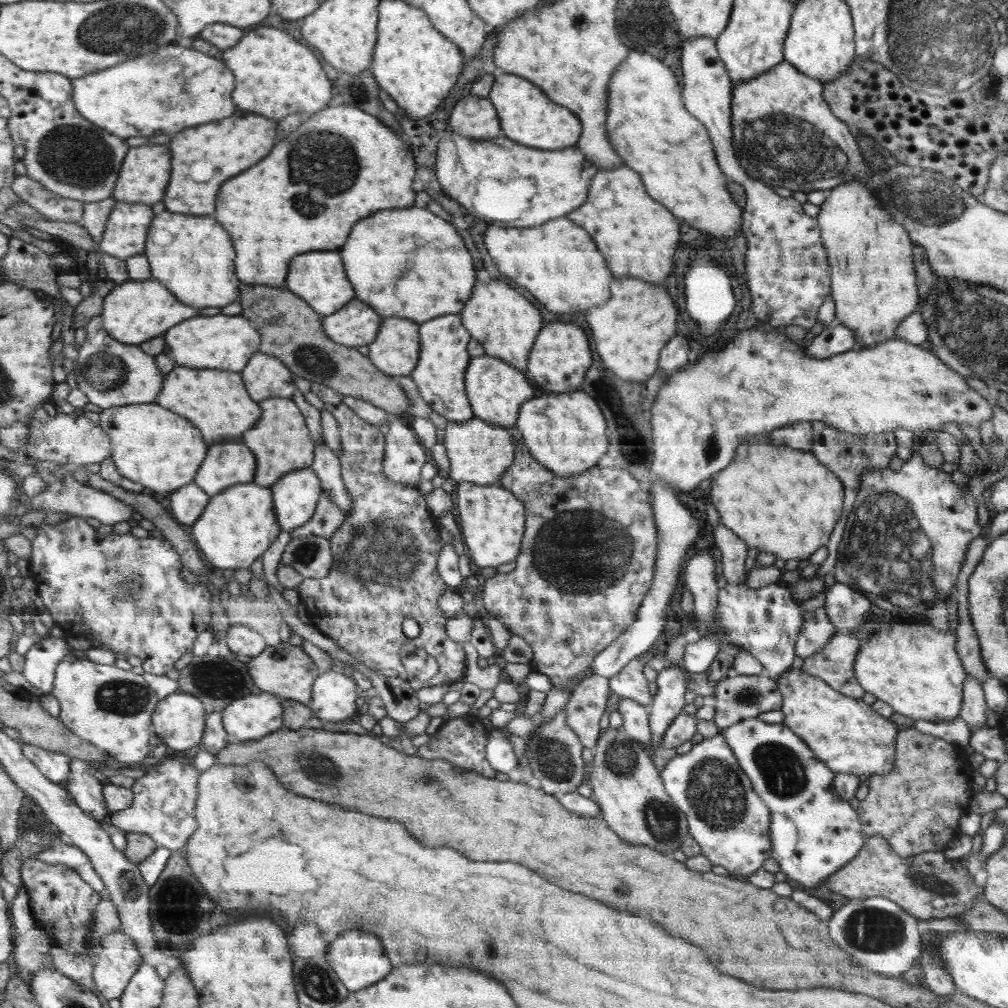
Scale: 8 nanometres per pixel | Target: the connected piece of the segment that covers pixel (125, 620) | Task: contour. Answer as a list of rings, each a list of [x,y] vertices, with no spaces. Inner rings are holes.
[[[71,517],[68,520],[50,525],[42,523],[36,536],[33,547],[33,556],[30,559],[30,576],[36,582],[36,591],[42,596],[47,608],[50,610],[56,624],[64,630],[66,635],[82,636],[92,634],[94,638],[106,644],[117,653],[123,655],[126,653],[138,656],[143,660],[145,672],[166,676],[176,668],[180,658],[188,652],[193,652],[198,637],[206,631],[210,631],[214,620],[214,594],[209,586],[204,582],[199,584],[190,584],[182,576],[182,567],[184,567],[181,553],[173,546],[172,541],[168,538],[161,540],[156,537],[140,537],[135,532],[126,534],[112,533],[107,537],[100,536],[97,528],[90,526],[88,520],[82,517]]]

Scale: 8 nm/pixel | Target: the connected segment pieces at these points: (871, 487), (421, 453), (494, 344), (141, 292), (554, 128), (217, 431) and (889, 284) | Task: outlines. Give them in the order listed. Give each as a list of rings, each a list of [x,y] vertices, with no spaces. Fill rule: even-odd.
[[[913,453],[898,471],[891,470],[889,466],[864,469],[860,473],[859,484],[860,491],[848,515],[844,540],[838,546],[838,559],[831,571],[835,580],[851,585],[869,597],[873,605],[888,613],[913,617],[932,606],[937,596],[947,599],[970,540],[982,532],[976,524],[976,506],[968,487],[952,482],[951,473],[932,468],[918,453]]]
[[[392,418],[389,422],[389,431],[386,434],[386,462],[383,464],[385,476],[390,480],[400,484],[420,484],[420,468],[427,462],[425,447],[423,447],[418,438],[405,420],[401,418]]]
[[[505,279],[490,282],[478,280],[465,309],[459,315],[468,332],[472,334],[472,339],[482,344],[486,355],[498,357],[514,365],[514,368],[526,371],[530,351],[533,350],[542,328],[542,314],[530,300],[514,290],[513,284]]]
[[[130,279],[111,292],[106,298],[104,308],[105,325],[117,340],[125,344],[142,345],[148,340],[157,339],[170,328],[194,318],[194,316],[218,316],[222,313],[220,308],[194,308],[178,300],[178,296],[164,284],[156,279],[148,281],[134,281]]]
[[[499,72],[495,74],[491,91],[487,96],[497,107],[498,116],[502,116],[501,134],[520,144],[530,144],[534,148],[558,150],[576,144],[581,138],[580,120],[564,106],[554,104],[554,100],[533,81],[525,77]]]
[[[178,366],[168,376],[166,388],[162,390],[162,396],[158,395],[157,404],[194,420],[202,428],[208,444],[236,440],[236,436],[242,436],[261,419],[260,408],[254,400],[248,398],[246,384],[240,372],[218,372]]]
[[[852,179],[829,190],[817,222],[829,252],[835,322],[856,334],[858,348],[896,340],[895,328],[916,309],[918,294],[909,231],[890,216],[866,182]]]

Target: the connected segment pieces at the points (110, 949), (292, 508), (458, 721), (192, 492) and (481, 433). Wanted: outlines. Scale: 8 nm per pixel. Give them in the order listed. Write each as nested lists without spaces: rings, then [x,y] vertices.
[[[125,931],[102,938],[95,963],[95,984],[107,999],[121,999],[144,964],[134,937]]]
[[[310,466],[290,471],[271,487],[281,530],[291,532],[308,523],[324,494],[321,479]]]
[[[470,713],[462,717],[450,719],[430,735],[430,740],[418,748],[417,757],[427,760],[441,759],[449,761],[453,766],[473,771],[481,776],[495,778],[497,770],[485,758],[485,746],[489,740],[490,731],[480,722],[479,717]]]
[[[194,482],[171,494],[172,512],[181,522],[195,525],[211,500],[212,497],[206,490]]]
[[[478,417],[464,422],[448,421],[443,445],[450,462],[448,479],[458,483],[497,484],[517,458],[517,448],[509,430]]]

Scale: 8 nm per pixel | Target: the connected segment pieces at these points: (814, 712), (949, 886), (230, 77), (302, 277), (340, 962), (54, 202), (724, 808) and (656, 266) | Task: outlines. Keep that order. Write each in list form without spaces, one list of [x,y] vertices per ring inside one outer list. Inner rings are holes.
[[[790,666],[777,684],[784,696],[781,708],[783,724],[793,729],[813,750],[818,761],[838,773],[855,776],[887,776],[896,761],[898,726],[882,716],[862,698],[855,699],[838,692],[818,677]]]
[[[882,836],[867,838],[857,858],[830,875],[825,884],[831,891],[840,892],[850,900],[885,897],[917,917],[922,925],[925,920],[962,915],[977,902],[978,893],[982,893],[982,889],[976,887],[968,876],[966,860],[947,858],[943,851],[901,857]]]
[[[168,44],[146,58],[142,56],[73,82],[78,110],[94,124],[125,139],[178,134],[190,126],[230,118],[238,110],[232,98],[236,90],[234,72],[218,58],[182,44]]]
[[[338,250],[306,252],[306,256],[298,256],[298,260],[290,264],[290,280],[286,280],[285,288],[308,302],[314,310],[321,314],[322,318],[340,311],[350,303],[350,300],[354,299],[353,286],[348,282],[344,261]]]
[[[352,929],[338,935],[327,947],[324,959],[330,963],[342,984],[350,992],[360,991],[381,982],[393,970],[393,963],[385,952],[384,944],[377,933]]]
[[[20,175],[12,187],[30,206],[38,208],[42,214],[54,221],[82,224],[84,220],[86,202],[83,200],[60,196],[28,175]]]
[[[722,734],[703,739],[702,742],[694,744],[690,752],[672,758],[661,771],[661,776],[666,793],[672,798],[674,805],[685,814],[689,834],[700,845],[702,855],[713,865],[723,866],[728,872],[742,876],[753,875],[762,869],[764,861],[771,858],[770,809],[754,793],[748,774],[733,756],[729,742]]]
[[[626,166],[616,170],[600,169],[594,188],[590,188],[590,200],[566,218],[594,232],[594,240],[598,240],[598,248],[606,252],[606,264],[610,264],[610,272],[614,272],[614,276],[634,276],[664,284],[668,272],[672,270],[672,256],[678,242],[678,222],[662,204],[646,194],[640,176],[634,170]]]

